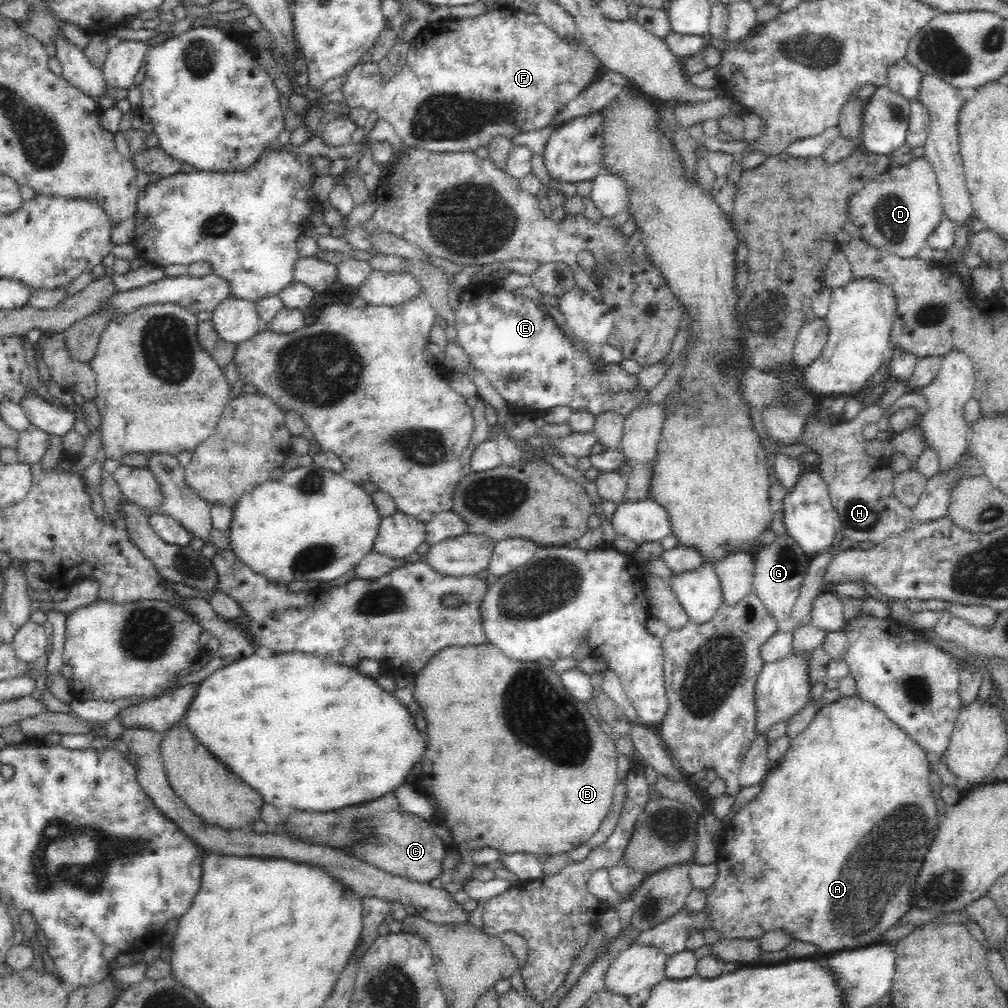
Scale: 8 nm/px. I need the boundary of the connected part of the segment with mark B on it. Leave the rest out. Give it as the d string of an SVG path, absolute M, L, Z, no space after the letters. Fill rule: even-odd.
M492 643L481 644L478 646L448 646L434 654L428 664L413 674L414 692L413 698L419 705L423 715L426 714L428 722L428 750L426 756L422 758L422 771L418 776L414 786L422 795L428 798L434 807L434 821L438 825L446 826L449 829L453 843L447 847L448 852L455 850L460 854L461 862L456 866L452 873L443 872L440 876L442 889L450 893L456 893L472 878L472 859L474 851L485 847L490 847L499 851L501 855L514 853L527 853L541 858L560 855L563 852L570 853L577 847L584 845L598 831L602 822L612 808L612 796L614 796L614 786L618 778L616 777L616 764L620 762L618 751L616 751L615 739L608 737L601 729L599 721L596 721L594 714L590 713L589 705L575 699L561 683L560 675L548 666L544 661L516 661L502 652ZM494 748L524 748L524 750L494 750Z

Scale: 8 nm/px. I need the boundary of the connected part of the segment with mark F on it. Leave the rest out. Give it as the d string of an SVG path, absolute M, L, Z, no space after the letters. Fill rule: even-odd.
M506 7L477 17L428 22L411 40L408 56L394 78L383 80L378 65L372 62L358 63L347 72L341 89L343 100L350 107L374 110L378 118L392 124L406 148L474 153L496 136L512 140L516 135L550 126L552 117L564 110L568 101L590 86L602 72L602 63L584 43L580 31L576 30L573 39L562 39L536 13Z

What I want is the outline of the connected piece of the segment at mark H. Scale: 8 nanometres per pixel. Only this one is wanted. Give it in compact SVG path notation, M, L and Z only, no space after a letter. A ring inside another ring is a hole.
M903 394L896 400L891 409L883 409L876 403L871 404L868 408L863 408L855 418L847 420L842 424L832 423L828 421L821 423L818 415L813 415L804 422L802 428L802 437L800 442L804 443L810 452L814 452L820 456L820 475L829 488L829 497L833 507L836 509L838 516L839 529L841 537L846 537L853 542L862 542L871 540L874 544L878 544L886 540L891 534L902 532L912 521L913 514L910 508L902 504L893 494L893 476L887 471L887 462L884 458L874 459L865 451L865 440L862 437L862 430L868 423L876 423L883 415L890 416L896 409L900 408L916 408L920 414L928 409L926 399L920 394Z

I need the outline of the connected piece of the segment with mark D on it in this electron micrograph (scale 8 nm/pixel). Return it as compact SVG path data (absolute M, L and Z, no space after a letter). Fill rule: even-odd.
M924 156L913 158L904 165L894 164L883 173L877 174L850 197L847 209L848 221L860 230L862 239L867 240L872 246L909 259L916 257L917 253L926 246L927 238L934 232L943 217L937 176Z

